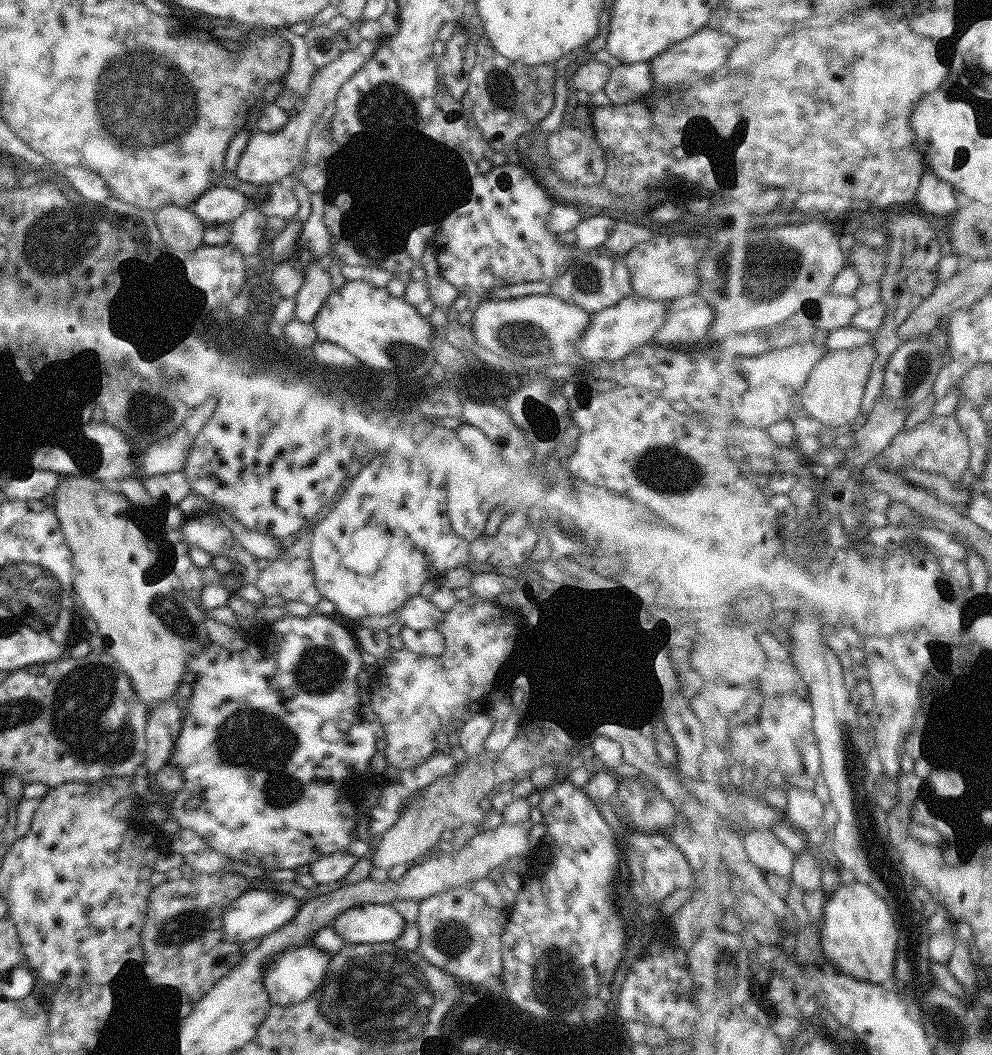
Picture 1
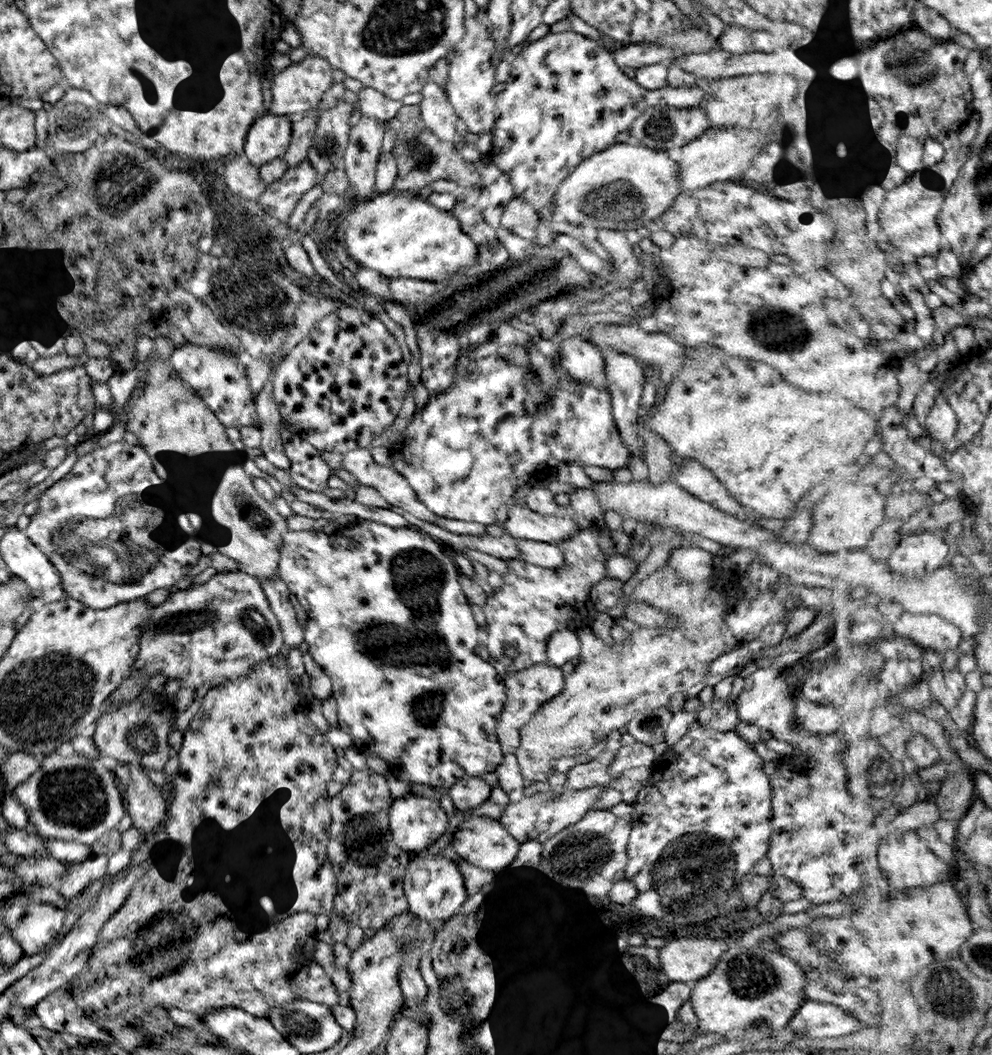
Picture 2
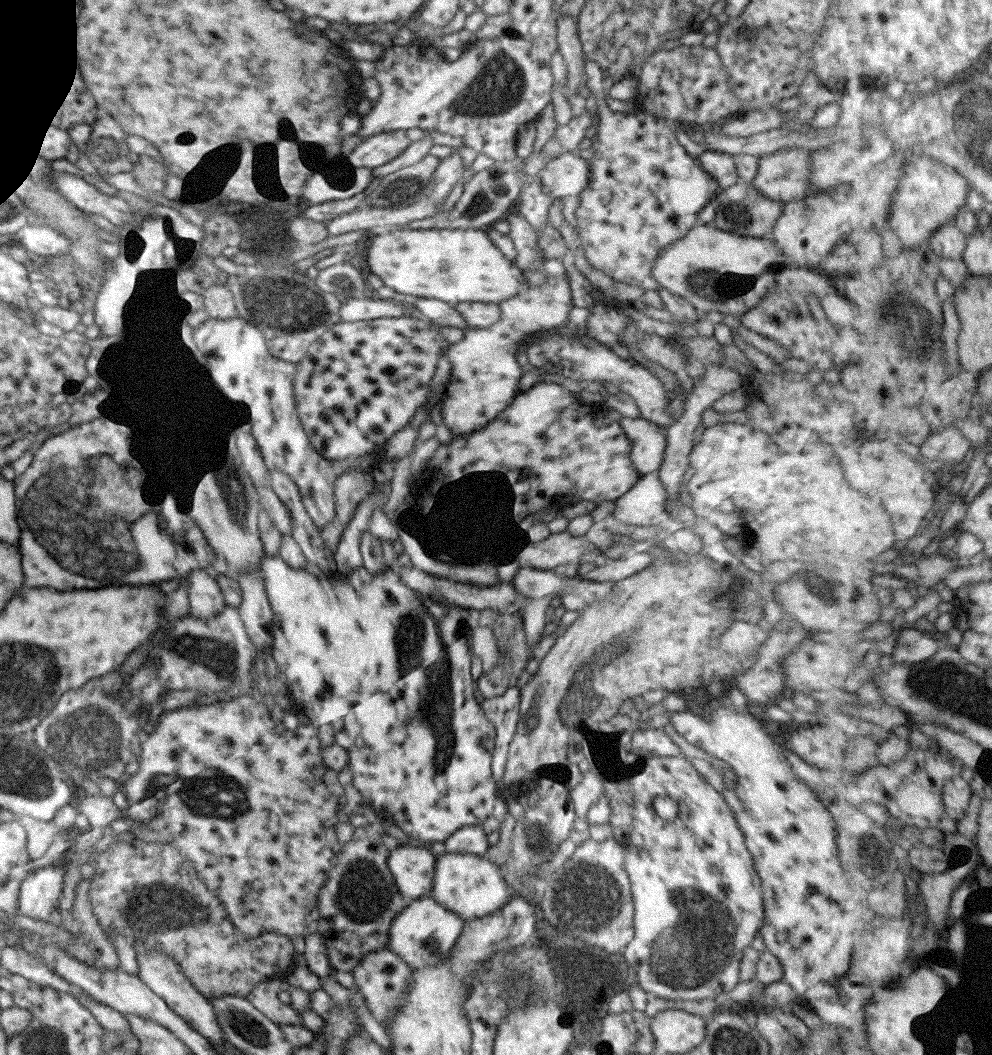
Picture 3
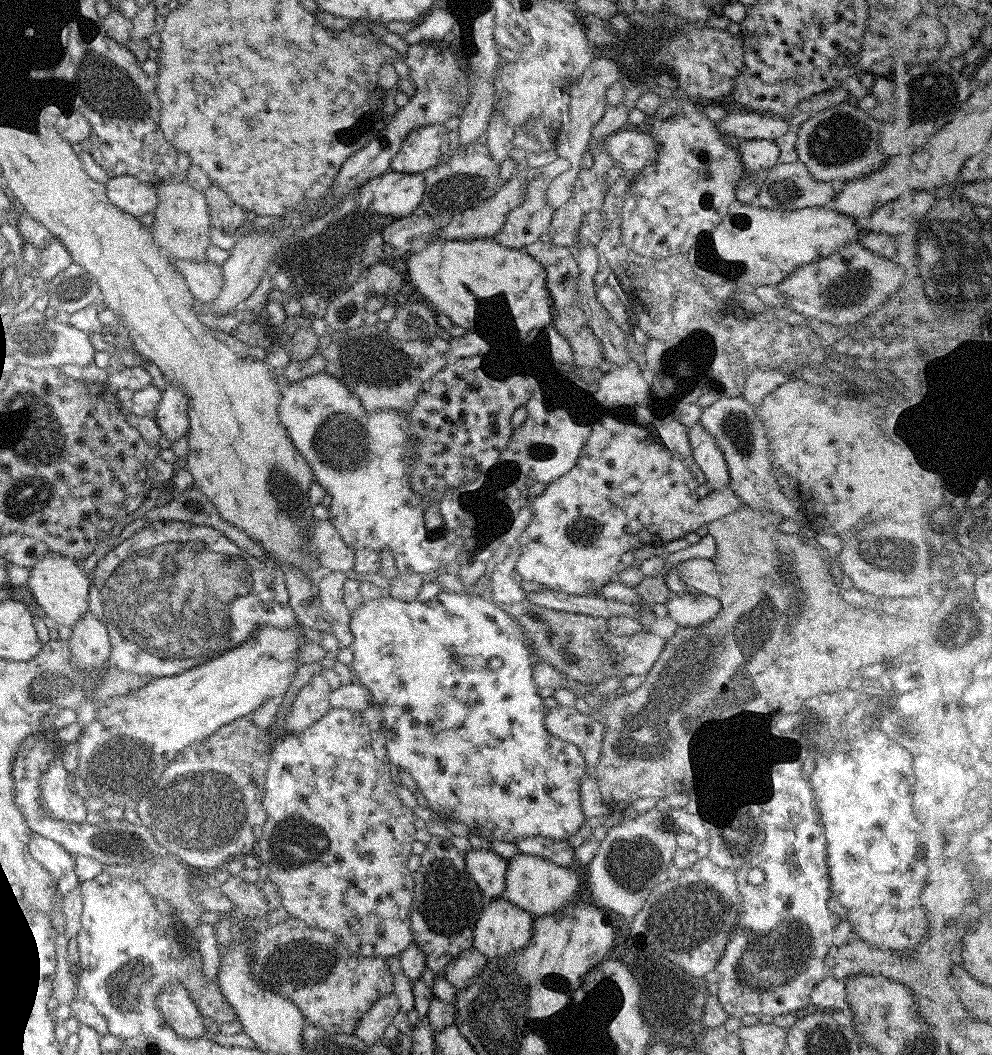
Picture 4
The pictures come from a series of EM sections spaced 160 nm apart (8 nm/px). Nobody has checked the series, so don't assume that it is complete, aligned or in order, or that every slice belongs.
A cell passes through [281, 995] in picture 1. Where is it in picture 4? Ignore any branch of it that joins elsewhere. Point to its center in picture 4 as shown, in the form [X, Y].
[502, 929]

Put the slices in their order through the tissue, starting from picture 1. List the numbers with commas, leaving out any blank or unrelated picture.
1, 2, 3, 4

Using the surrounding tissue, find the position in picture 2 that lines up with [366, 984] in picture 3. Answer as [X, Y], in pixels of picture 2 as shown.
[380, 935]

